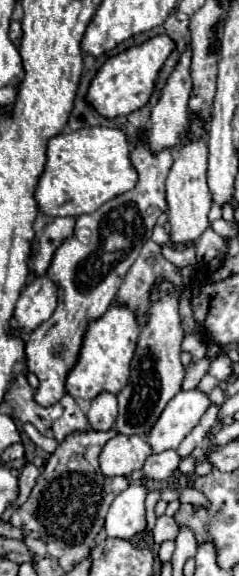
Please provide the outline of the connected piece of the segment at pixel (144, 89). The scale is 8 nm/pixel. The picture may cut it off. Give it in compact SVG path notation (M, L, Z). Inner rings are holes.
M159 35L149 39L147 43L139 47L131 47L111 59L105 61L105 65L99 69L95 79L91 81L87 101L105 117L117 117L117 115L129 115L143 105L149 103L153 95L153 87L159 79L159 71L163 69L169 55L175 51L175 41L169 35Z

